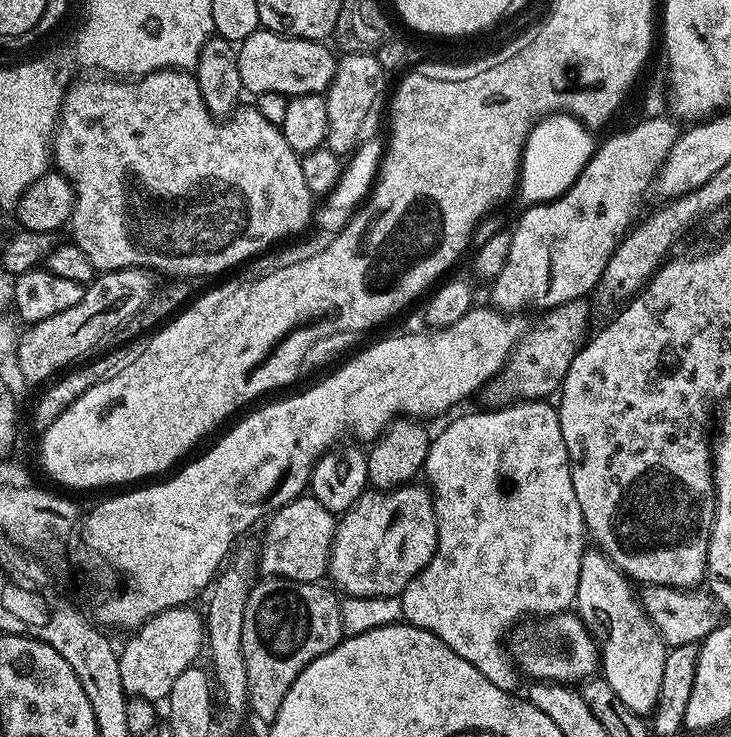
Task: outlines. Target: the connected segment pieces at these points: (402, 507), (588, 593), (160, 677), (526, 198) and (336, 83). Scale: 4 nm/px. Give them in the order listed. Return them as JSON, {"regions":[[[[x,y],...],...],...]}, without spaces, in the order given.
{"regions":[[[[413,482],[387,490],[365,490],[350,511],[339,517],[336,537],[328,559],[327,575],[344,596],[400,596],[404,587],[434,558],[438,542],[438,522],[432,493]]],[[[599,550],[585,551],[580,581],[576,591],[575,611],[581,617],[597,616],[604,627],[604,640],[599,645],[602,678],[630,706],[641,714],[653,711],[662,690],[662,666],[666,645],[658,630],[650,622],[633,581]]],[[[192,606],[167,608],[129,635],[132,637],[118,652],[118,674],[122,676],[122,686],[128,696],[141,696],[153,702],[159,701],[159,696],[166,698],[178,674],[197,663],[196,655],[206,644],[206,620],[194,609]]],[[[564,113],[546,116],[537,122],[527,136],[520,160],[520,179],[516,192],[522,204],[544,204],[556,200],[568,190],[595,152],[596,141],[593,136],[593,131],[580,120]]],[[[349,52],[336,61],[336,73],[329,86],[324,101],[328,119],[326,146],[336,156],[348,158],[364,144],[376,131],[381,131],[386,116],[386,101],[390,96],[389,77],[378,58],[372,52]]]]}

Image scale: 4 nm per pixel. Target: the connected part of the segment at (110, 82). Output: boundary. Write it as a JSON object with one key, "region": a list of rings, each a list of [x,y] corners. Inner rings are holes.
{"region":[[[164,68],[160,72],[152,72],[148,76],[139,78],[100,78],[104,80],[80,80],[73,88],[69,87],[64,93],[64,102],[60,106],[60,119],[56,126],[56,134],[52,138],[52,160],[54,161],[55,171],[61,172],[64,177],[72,183],[72,189],[76,195],[74,202],[74,210],[72,211],[72,219],[70,221],[70,229],[72,228],[71,243],[77,244],[82,250],[82,254],[86,254],[86,258],[90,258],[90,262],[94,265],[97,273],[113,272],[114,270],[122,270],[123,268],[147,268],[153,274],[168,276],[164,278],[192,278],[188,276],[216,276],[219,272],[224,272],[227,268],[232,268],[235,264],[240,264],[243,260],[248,260],[251,256],[256,256],[259,252],[267,250],[271,244],[276,244],[279,240],[284,240],[287,236],[296,236],[304,227],[313,223],[314,215],[314,195],[310,187],[306,186],[305,175],[302,174],[302,166],[300,165],[301,157],[292,149],[290,142],[286,142],[284,133],[280,131],[279,124],[271,124],[266,122],[266,118],[262,118],[262,114],[255,106],[237,107],[231,117],[221,122],[217,117],[210,114],[210,110],[206,106],[206,102],[202,100],[202,94],[198,90],[198,82],[195,75],[191,71],[181,70],[179,68]]]}

